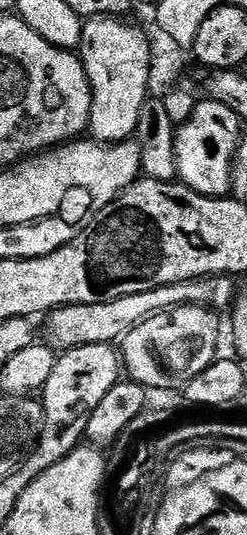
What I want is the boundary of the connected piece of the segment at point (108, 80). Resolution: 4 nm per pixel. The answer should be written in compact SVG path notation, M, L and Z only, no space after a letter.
M91 16L83 23L79 55L85 66L85 73L91 86L91 114L88 131L92 139L106 145L128 140L136 133L140 111L150 95L148 88L148 64L151 51L148 50L148 38L136 23L128 24L128 19L119 16Z

